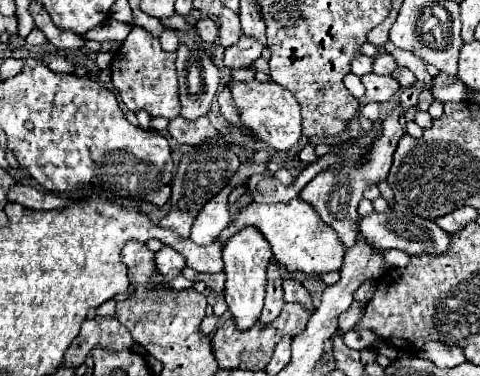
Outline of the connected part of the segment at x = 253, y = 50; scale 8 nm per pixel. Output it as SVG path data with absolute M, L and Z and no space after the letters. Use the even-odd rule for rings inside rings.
M242 34L240 40L234 46L226 48L226 52L224 52L224 66L230 68L230 70L234 70L234 68L248 68L256 58L260 58L262 50L264 50L262 42L258 42L252 36L244 36Z

